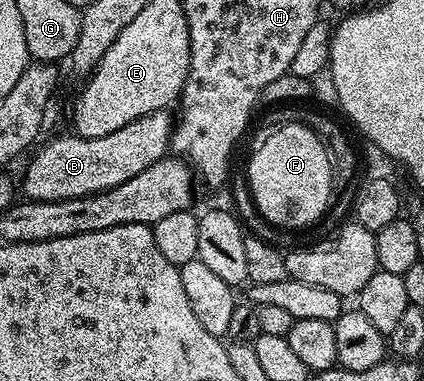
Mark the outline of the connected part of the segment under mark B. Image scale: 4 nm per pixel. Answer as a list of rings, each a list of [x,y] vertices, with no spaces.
[[[165,110],[146,114],[134,122],[126,122],[122,130],[114,130],[114,134],[106,134],[102,138],[69,134],[49,144],[41,143],[27,157],[28,165],[24,168],[24,181],[19,181],[19,191],[23,195],[25,192],[28,200],[69,200],[92,196],[95,192],[122,186],[122,182],[130,182],[134,174],[142,174],[146,166],[154,166],[154,162],[169,155],[174,127],[174,116],[170,113]]]

